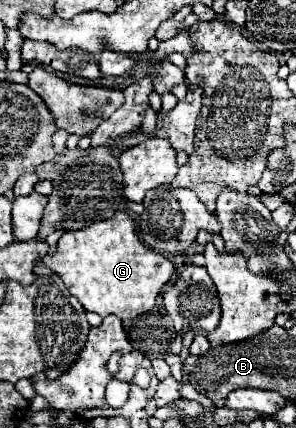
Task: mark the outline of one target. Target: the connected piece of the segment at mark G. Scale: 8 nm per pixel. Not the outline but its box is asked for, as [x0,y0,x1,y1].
[42,212,174,320]

